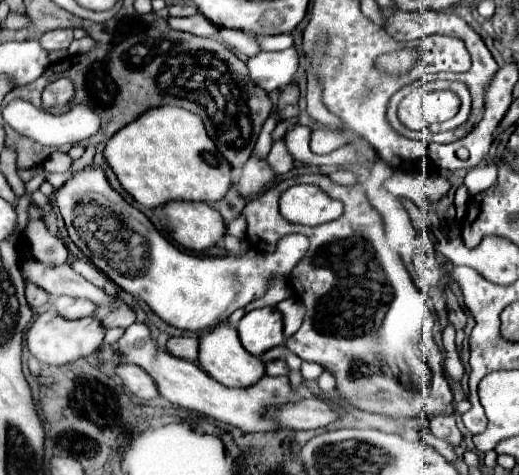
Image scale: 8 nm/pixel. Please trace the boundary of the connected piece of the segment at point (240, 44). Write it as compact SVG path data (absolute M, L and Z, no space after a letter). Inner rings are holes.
M221 29L221 35L223 35L223 41L229 49L235 49L239 55L243 57L253 57L255 55L255 49L259 49L259 43L245 35L243 31L229 31L229 29Z

